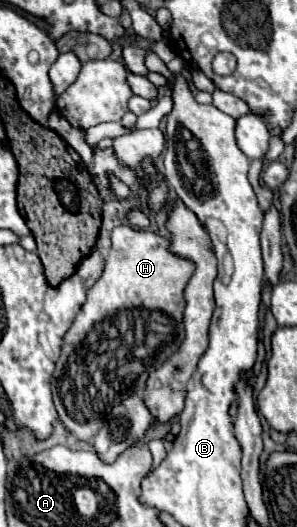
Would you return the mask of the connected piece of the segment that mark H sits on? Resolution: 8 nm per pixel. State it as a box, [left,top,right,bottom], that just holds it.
[52,226,194,442]

